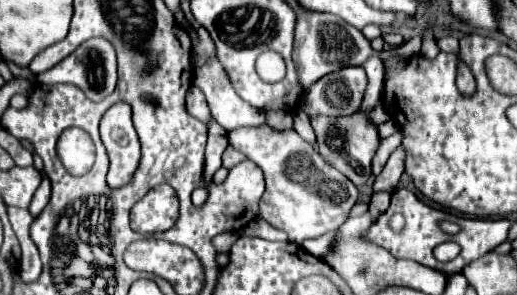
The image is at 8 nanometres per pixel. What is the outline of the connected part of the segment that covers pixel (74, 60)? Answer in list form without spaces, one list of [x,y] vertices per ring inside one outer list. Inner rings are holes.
[[[87,39],[85,43],[81,43],[71,55],[67,55],[61,63],[57,63],[55,67],[51,67],[49,71],[43,71],[37,75],[37,83],[43,85],[55,85],[55,83],[73,83],[77,87],[83,89],[83,93],[91,99],[91,101],[103,101],[107,95],[113,93],[115,83],[117,83],[117,61],[115,61],[115,49],[113,45],[103,39]]]

